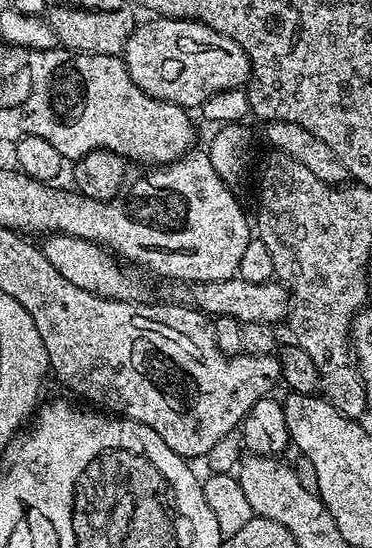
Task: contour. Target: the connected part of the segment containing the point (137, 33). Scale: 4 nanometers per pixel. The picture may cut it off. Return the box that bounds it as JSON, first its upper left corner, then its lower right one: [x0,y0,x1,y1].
[124,17,250,109]

